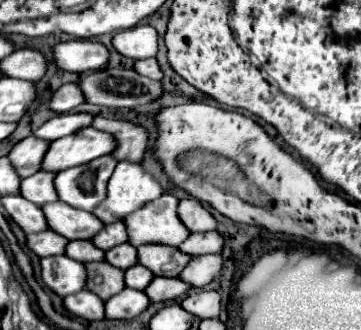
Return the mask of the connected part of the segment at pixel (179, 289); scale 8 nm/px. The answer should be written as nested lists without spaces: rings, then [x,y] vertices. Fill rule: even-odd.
[[[154,277],[152,283],[144,289],[144,293],[150,297],[150,303],[164,303],[174,301],[190,291],[190,285],[180,281],[178,277],[166,279],[166,277]]]

